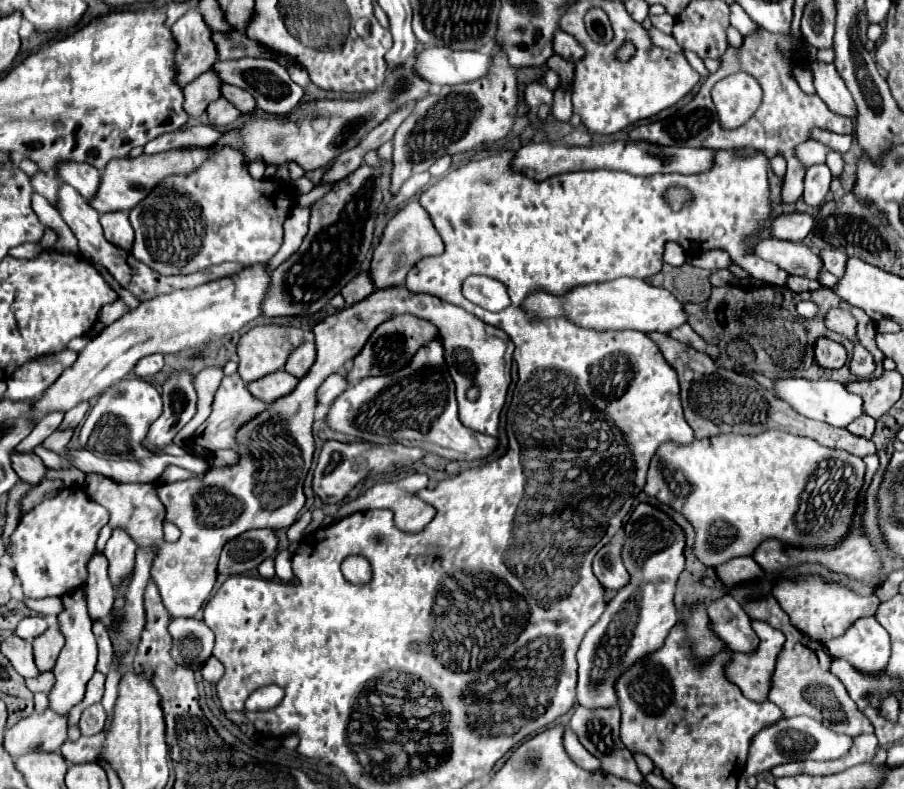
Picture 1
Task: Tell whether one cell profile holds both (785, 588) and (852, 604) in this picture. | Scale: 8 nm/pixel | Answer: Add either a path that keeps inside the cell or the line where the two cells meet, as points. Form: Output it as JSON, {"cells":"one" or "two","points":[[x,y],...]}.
{"cells":"one","points":[[804,586]]}

